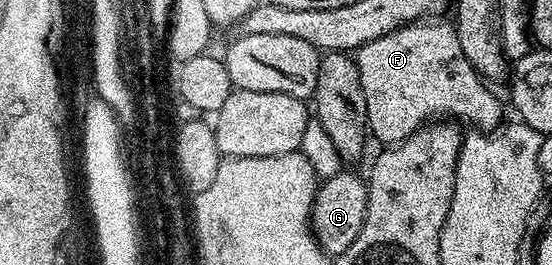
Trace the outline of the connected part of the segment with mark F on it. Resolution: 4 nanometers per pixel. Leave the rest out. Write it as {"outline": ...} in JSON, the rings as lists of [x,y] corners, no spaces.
{"outline":[[[443,21],[406,23],[396,31],[377,37],[377,41],[369,41],[354,52],[353,58],[361,73],[361,89],[365,89],[367,126],[370,134],[380,139],[380,144],[394,145],[409,138],[428,122],[427,111],[435,115],[431,117],[450,117],[455,121],[468,119],[472,128],[484,133],[494,132],[504,122],[503,107],[498,97],[487,88],[490,86],[477,74],[473,65],[469,65],[461,49],[461,41],[457,41],[454,26],[450,22],[439,22]]]}

